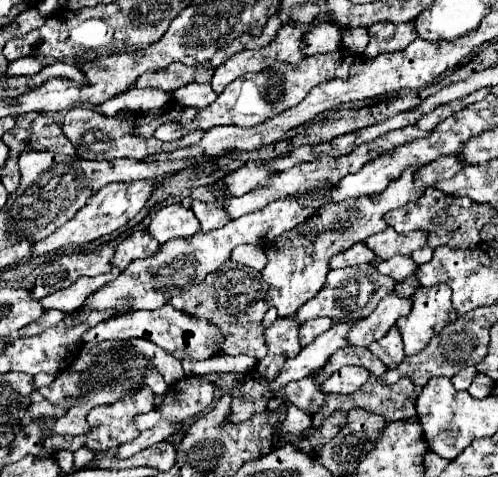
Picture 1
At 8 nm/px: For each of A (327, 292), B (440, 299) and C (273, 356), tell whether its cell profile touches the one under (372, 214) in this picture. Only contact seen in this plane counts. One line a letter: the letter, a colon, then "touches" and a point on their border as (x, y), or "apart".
A: touches (313, 296)
B: apart
C: touches (285, 317)

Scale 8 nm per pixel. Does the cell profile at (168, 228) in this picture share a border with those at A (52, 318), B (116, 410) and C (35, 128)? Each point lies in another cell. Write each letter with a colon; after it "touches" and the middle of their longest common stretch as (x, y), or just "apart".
A: apart
B: apart
C: apart

